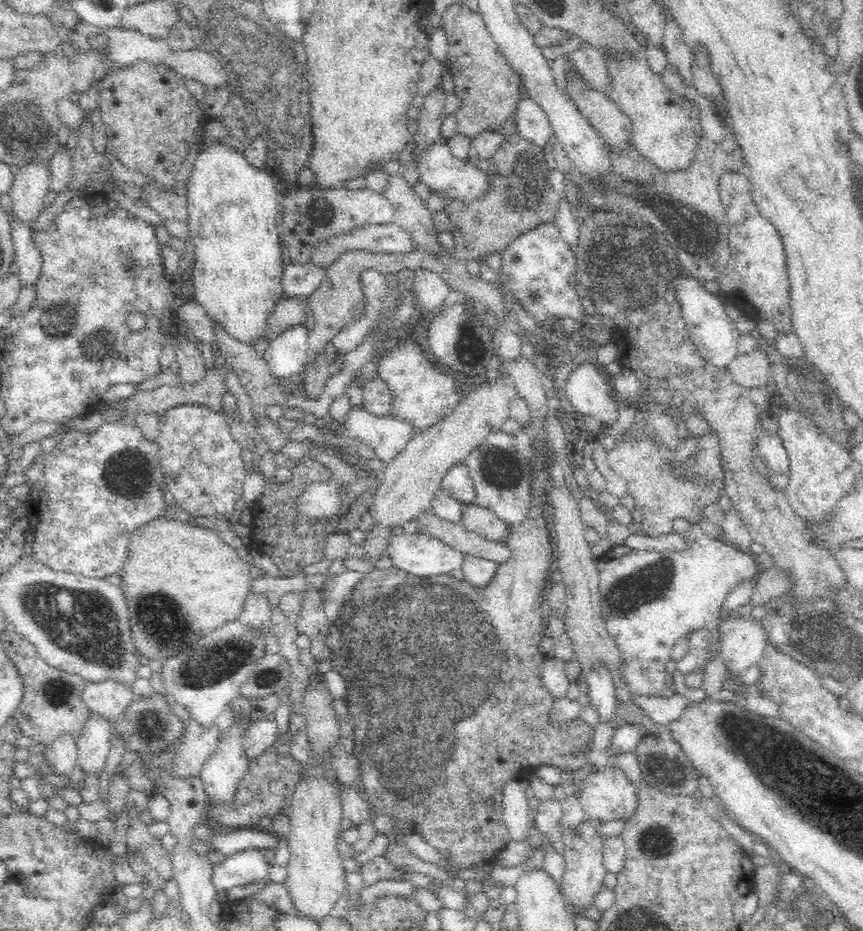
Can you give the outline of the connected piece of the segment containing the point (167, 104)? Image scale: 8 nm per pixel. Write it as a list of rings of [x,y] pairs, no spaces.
[[[138,61],[136,66],[125,68],[102,80],[99,86],[96,112],[102,116],[108,145],[118,153],[118,158],[128,168],[156,179],[164,187],[172,189],[177,170],[180,168],[189,143],[192,142],[195,127],[211,118],[207,107],[198,103],[186,89],[185,80],[176,71],[166,67],[150,65]]]

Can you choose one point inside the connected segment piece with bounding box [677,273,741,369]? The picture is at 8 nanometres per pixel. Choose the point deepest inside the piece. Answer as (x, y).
(710, 329)

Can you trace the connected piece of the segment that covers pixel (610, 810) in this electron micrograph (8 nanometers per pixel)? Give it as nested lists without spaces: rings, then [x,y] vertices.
[[[609,765],[573,783],[572,786],[568,788],[568,792],[578,799],[582,811],[586,814],[586,817],[594,823],[608,820],[624,821],[630,818],[637,808],[632,783],[626,778],[622,770]]]

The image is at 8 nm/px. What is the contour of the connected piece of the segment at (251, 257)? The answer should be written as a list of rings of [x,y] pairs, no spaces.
[[[204,137],[200,142],[184,196],[185,223],[195,248],[189,285],[193,286],[193,300],[244,343],[252,343],[265,328],[266,316],[275,305],[270,294],[282,289],[277,226],[280,197],[273,172],[255,168],[244,153],[224,140]]]

